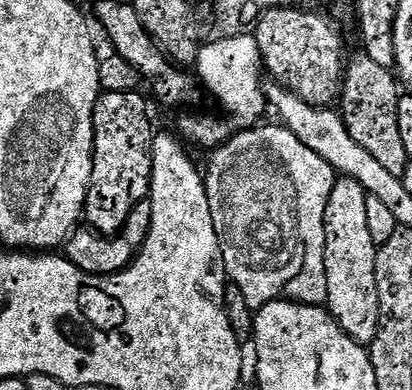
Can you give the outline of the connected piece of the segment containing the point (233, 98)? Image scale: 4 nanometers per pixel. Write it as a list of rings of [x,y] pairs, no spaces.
[[[252,34],[231,37],[230,39],[214,38],[197,52],[195,75],[200,86],[217,98],[217,103],[229,115],[234,115],[241,125],[253,125],[267,110],[263,82],[263,64],[259,45]]]

